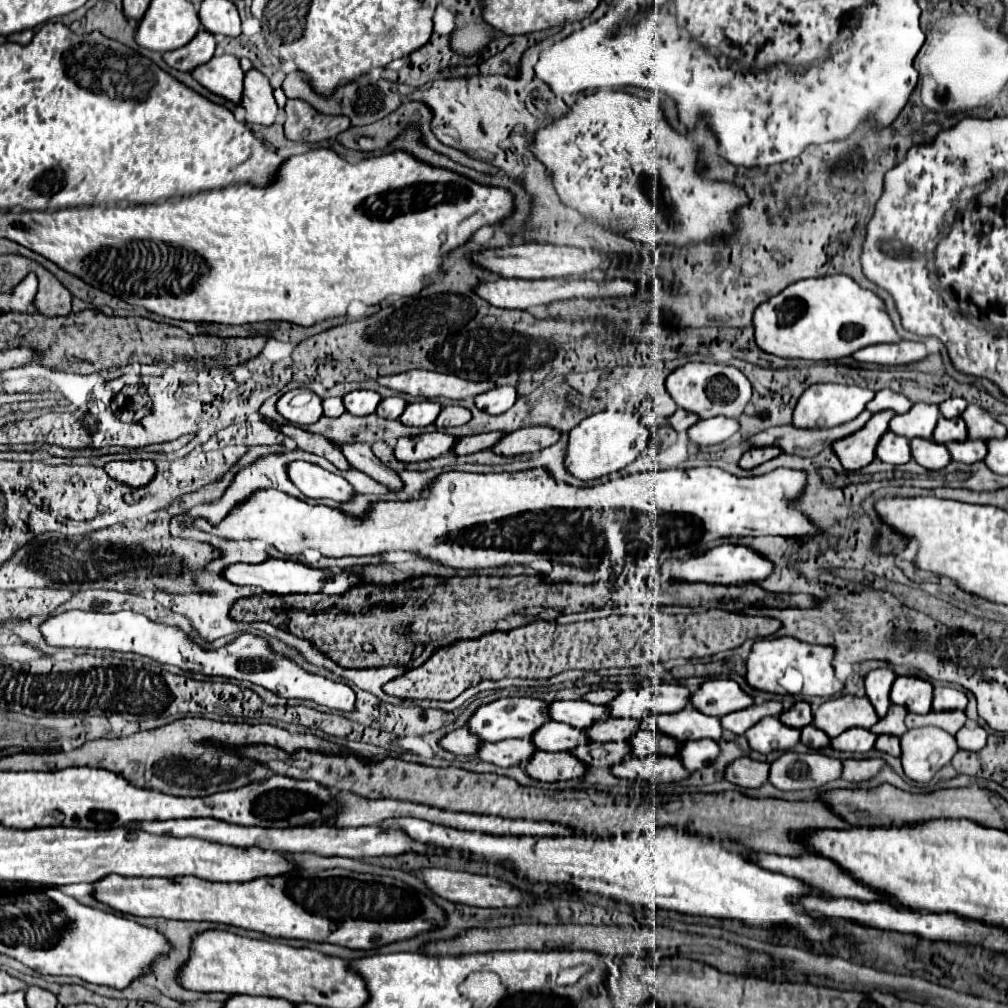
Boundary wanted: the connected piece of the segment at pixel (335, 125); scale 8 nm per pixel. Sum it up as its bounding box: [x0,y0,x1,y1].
[284,99,350,143]

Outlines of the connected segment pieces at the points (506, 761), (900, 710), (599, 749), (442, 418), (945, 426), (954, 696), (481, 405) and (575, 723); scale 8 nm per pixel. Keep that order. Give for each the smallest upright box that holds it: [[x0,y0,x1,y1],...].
[[478,739,536,767],[870,705,906,737],[570,743,630,767],[434,405,470,427],[932,419,966,445],[932,687,966,711],[474,387,516,415],[546,699,606,729]]

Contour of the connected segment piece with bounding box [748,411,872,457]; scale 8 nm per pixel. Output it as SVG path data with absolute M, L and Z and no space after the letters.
M862 411L856 419L846 425L838 425L832 429L794 429L794 425L786 427L770 427L762 433L748 437L752 447L778 447L782 453L798 455L798 457L814 457L822 449L830 447L834 441L844 439L866 425L872 413Z

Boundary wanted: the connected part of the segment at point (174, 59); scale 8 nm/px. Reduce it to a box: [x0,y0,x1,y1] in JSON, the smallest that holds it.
[162,31,216,73]

